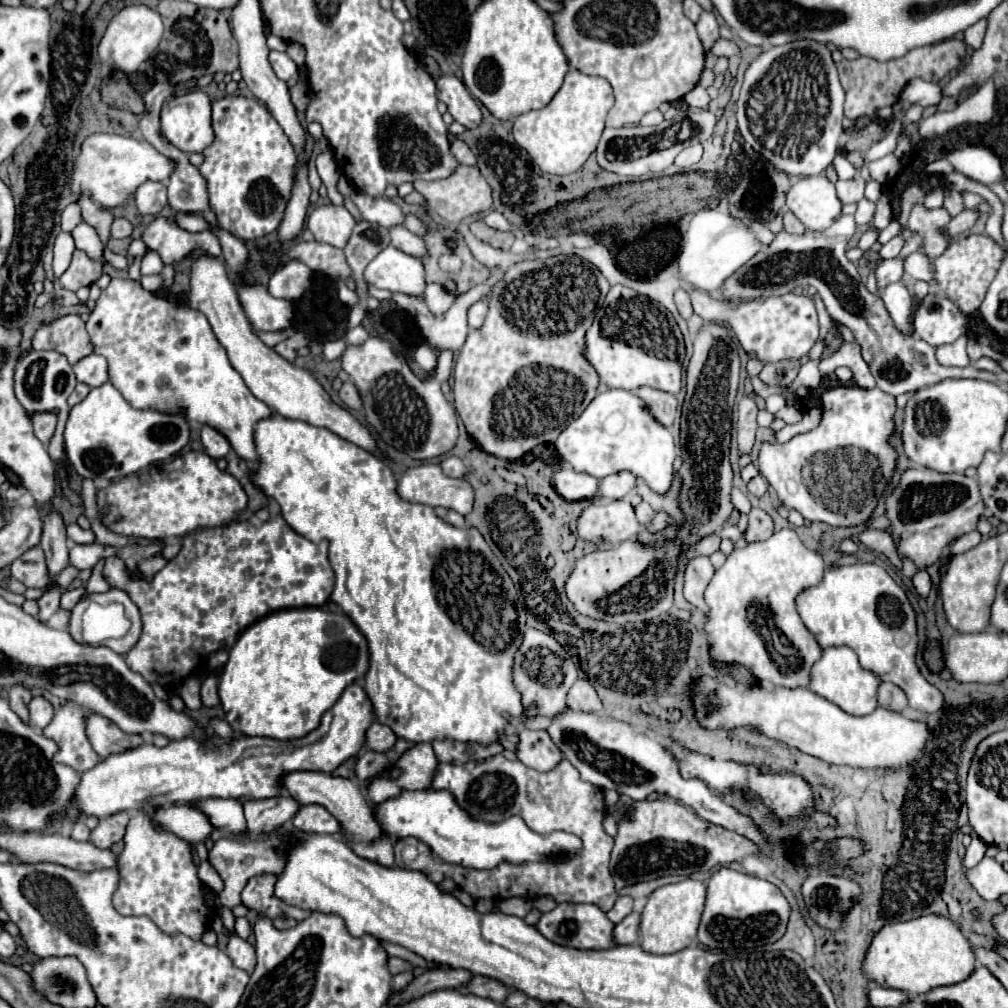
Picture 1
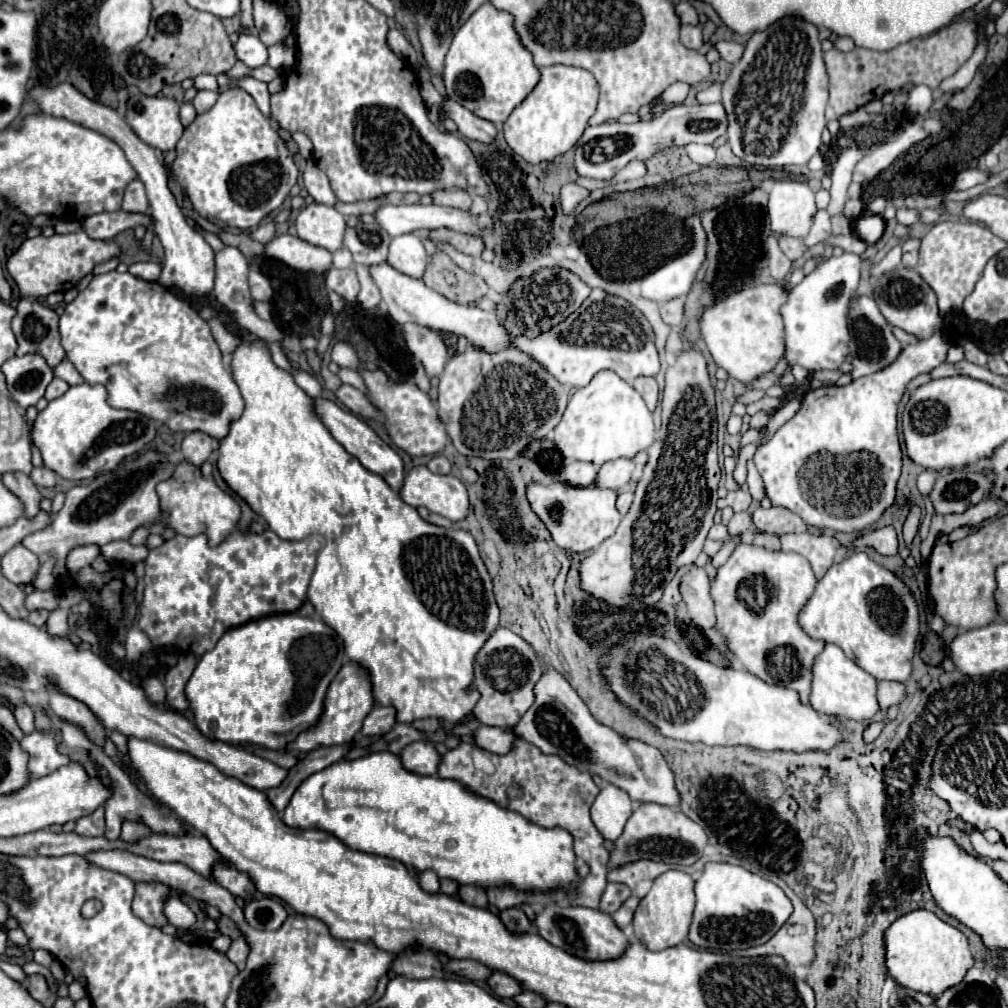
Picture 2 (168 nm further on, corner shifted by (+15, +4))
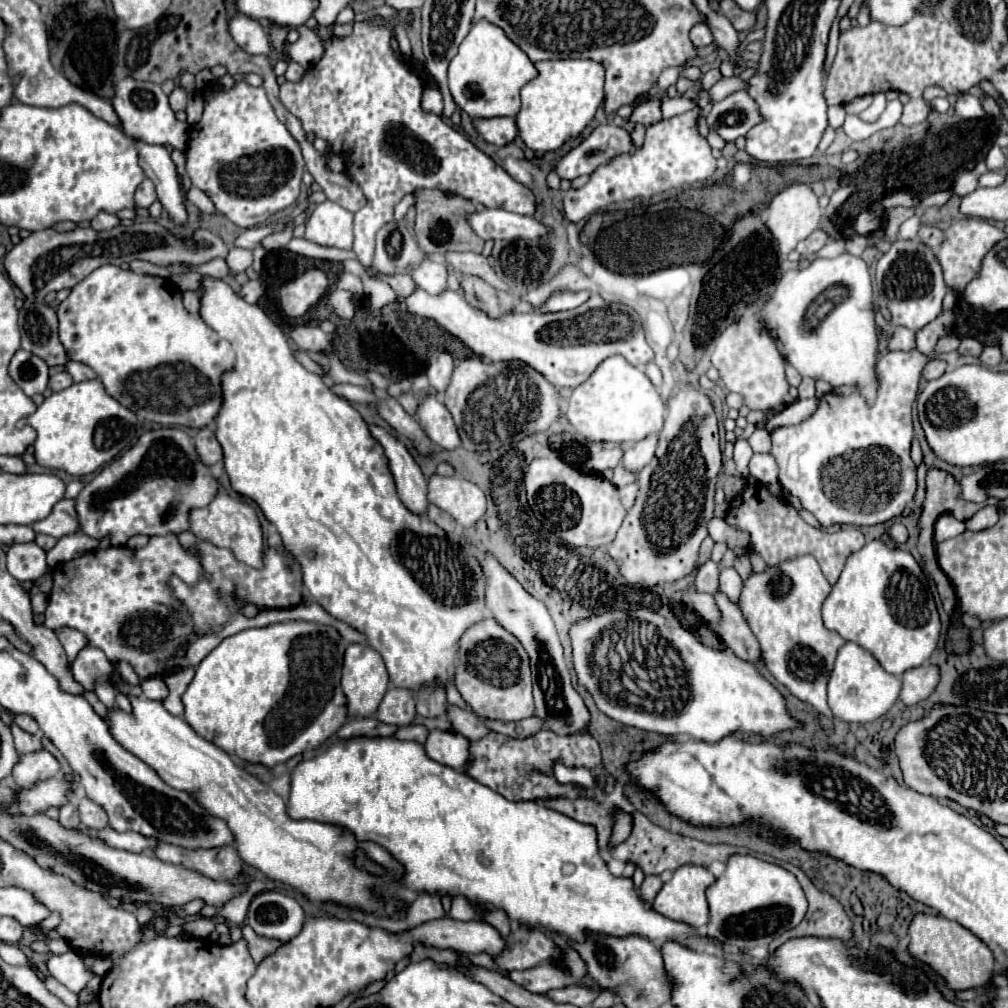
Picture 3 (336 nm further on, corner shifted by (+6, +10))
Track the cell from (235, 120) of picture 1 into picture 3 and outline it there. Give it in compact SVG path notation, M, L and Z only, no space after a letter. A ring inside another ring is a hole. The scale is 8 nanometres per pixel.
M243 76L235 78L237 84L231 90L225 90L221 86L209 86L203 90L205 110L203 118L195 126L191 126L189 144L185 150L187 158L185 170L191 184L203 190L213 200L219 214L223 214L241 228L253 228L265 224L273 214L297 202L305 162L299 144L293 140L289 130L277 120L265 90L245 84Z

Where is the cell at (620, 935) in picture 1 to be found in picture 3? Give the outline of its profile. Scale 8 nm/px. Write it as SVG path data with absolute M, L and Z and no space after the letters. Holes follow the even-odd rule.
M645 876L643 884L641 884L641 888L639 888L641 900L643 900L647 906L651 906L653 900L655 900L655 896L657 896L657 892L661 890L661 886L663 886L663 882L661 882L657 876Z

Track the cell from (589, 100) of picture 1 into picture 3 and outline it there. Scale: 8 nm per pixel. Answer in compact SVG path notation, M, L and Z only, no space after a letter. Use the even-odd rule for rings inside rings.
M545 60L535 64L539 76L521 88L521 110L515 118L519 136L531 150L551 152L561 148L569 138L577 138L583 128L593 120L597 108L603 102L603 76L605 70L599 62L593 60Z

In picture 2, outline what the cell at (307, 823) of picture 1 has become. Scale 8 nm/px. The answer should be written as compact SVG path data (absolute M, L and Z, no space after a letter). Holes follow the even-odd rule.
M372 752L368 756L356 758L356 760L340 760L334 762L332 766L308 776L292 794L284 814L282 814L284 824L288 824L290 828L324 828L326 832L336 832L336 836L340 836L340 840L344 840L344 844L352 844L352 848L360 848L362 852L370 852L370 854L378 854L378 856L388 856L388 858L396 858L400 860L404 866L414 868L416 872L424 872L424 870L434 870L438 874L438 878L448 878L454 880L458 884L474 884L480 888L490 888L490 886L498 886L498 888L516 888L516 890L524 890L524 892L548 892L548 890L556 890L560 886L564 886L566 890L572 890L578 882L578 870L576 870L576 856L574 856L574 838L568 830L564 828L542 828L530 820L526 820L524 816L520 816L518 812L500 808L498 804L494 804L492 800L478 796L474 792L470 792L464 784L456 782L456 780L442 780L438 776L420 776L414 772L408 772L402 762L400 756L392 754L392 752Z

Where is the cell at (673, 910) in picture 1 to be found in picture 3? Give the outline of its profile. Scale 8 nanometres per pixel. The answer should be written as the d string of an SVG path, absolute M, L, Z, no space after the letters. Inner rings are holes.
M685 864L673 872L669 882L663 884L651 908L671 920L685 922L699 930L709 920L705 888L713 880L715 876L707 868Z

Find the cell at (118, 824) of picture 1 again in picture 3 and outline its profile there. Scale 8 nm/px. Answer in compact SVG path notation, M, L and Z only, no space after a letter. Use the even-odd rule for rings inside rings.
M83 798L79 802L79 816L83 826L87 828L105 828L107 826L107 814L101 806L97 806L91 798Z

